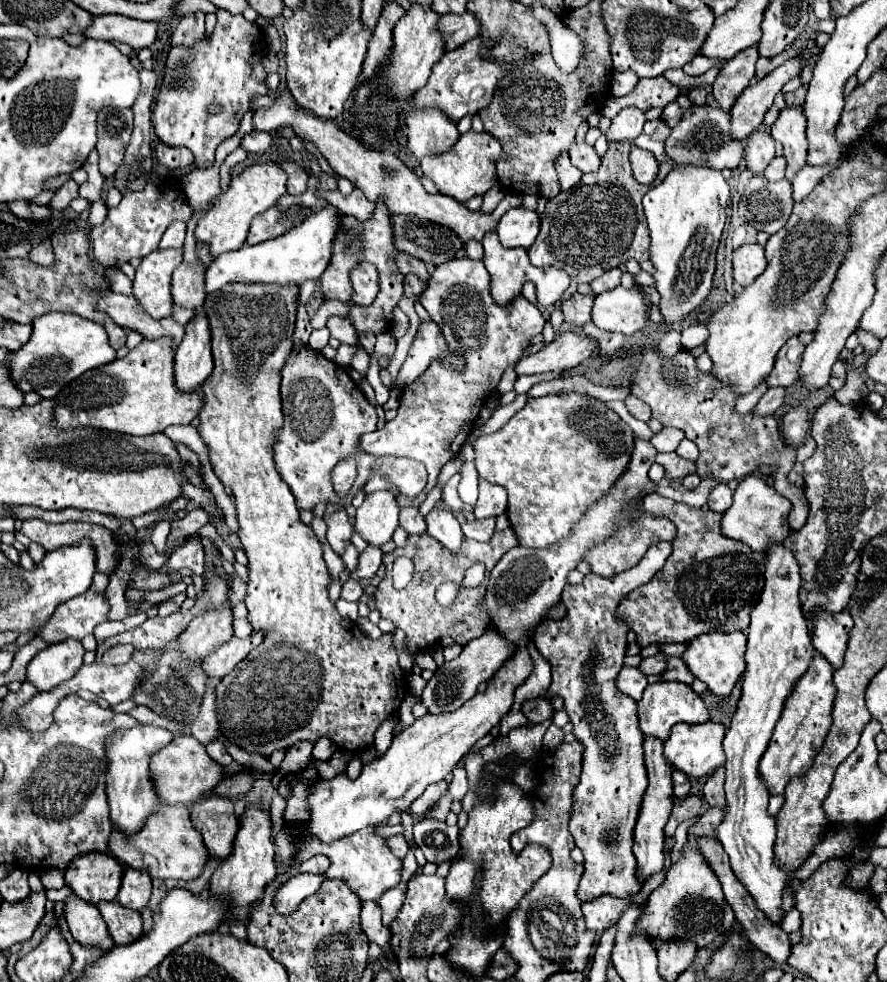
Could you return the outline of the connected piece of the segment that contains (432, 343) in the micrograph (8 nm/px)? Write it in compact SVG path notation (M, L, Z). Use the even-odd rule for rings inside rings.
M428 321L428 323L420 325L420 329L414 337L408 357L398 373L398 387L410 385L416 377L420 377L430 367L430 363L434 359L448 365L452 371L466 369L466 361L460 355L450 355L450 349L446 347L446 339L444 339L440 327L434 321Z

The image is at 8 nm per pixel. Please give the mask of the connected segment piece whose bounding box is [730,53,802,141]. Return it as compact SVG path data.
M798 53L796 57L788 59L784 65L774 69L770 75L766 75L762 81L744 89L744 93L730 109L730 125L734 139L742 141L762 125L764 113L772 107L776 93L782 91L784 83L798 77L800 69L802 69L802 59Z

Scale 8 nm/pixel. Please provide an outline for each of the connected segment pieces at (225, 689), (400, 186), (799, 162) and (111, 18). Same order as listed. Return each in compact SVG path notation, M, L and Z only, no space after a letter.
M230 283L226 287L222 287L220 291L212 293L206 297L204 301L204 311L208 315L210 321L210 329L212 329L212 355L214 355L214 371L210 375L210 379L206 379L206 383L202 385L202 395L206 399L202 411L200 411L200 435L206 441L208 449L210 449L210 461L214 465L214 473L218 475L218 479L228 485L232 489L234 501L236 501L236 511L238 511L238 537L244 545L244 551L248 555L250 567L248 567L248 593L246 593L246 607L248 607L248 619L252 623L254 629L264 629L266 637L264 641L252 649L248 653L246 659L242 659L242 663L236 665L236 669L232 673L228 673L218 685L216 685L216 709L218 709L218 719L220 719L220 731L222 735L242 747L248 753L260 753L264 757L270 757L274 751L286 751L288 747L292 747L298 741L316 741L320 737L328 737L334 741L336 747L346 749L346 751L362 751L366 747L370 747L374 743L374 731L378 729L378 725L390 717L392 713L396 713L400 709L402 699L408 695L408 683L404 679L404 671L398 665L398 649L394 645L394 635L382 635L380 639L368 639L360 629L348 629L342 623L342 617L338 615L334 603L328 597L328 567L322 559L322 549L318 543L318 537L314 535L310 525L304 525L300 521L300 513L298 507L294 503L294 495L290 491L290 487L286 487L286 481L278 475L276 467L274 467L274 459L272 459L272 443L274 443L274 431L282 427L284 423L284 415L280 409L280 371L284 365L286 355L290 353L294 341L294 323L296 323L296 309L298 309L298 295L300 289L296 285L266 285L266 283Z
M290 93L276 95L276 103L274 103L272 107L254 111L254 127L258 127L258 131L268 131L268 133L270 133L272 129L278 129L278 127L282 127L282 125L290 125L298 137L310 139L310 141L320 149L320 153L328 159L330 167L332 167L338 175L346 177L354 187L358 187L358 189L366 195L368 201L372 201L372 203L382 201L382 203L388 207L390 213L416 215L416 217L420 217L420 219L428 219L428 221L446 225L446 227L450 227L452 231L456 231L458 237L460 237L462 241L468 241L468 239L482 241L484 233L494 231L494 229L496 229L496 223L500 221L500 217L502 217L508 209L520 207L520 205L522 205L522 195L520 195L520 193L508 193L508 195L498 203L498 207L496 207L490 215L484 215L484 213L468 211L462 203L458 203L456 199L450 199L448 195L442 195L442 193L430 195L430 193L422 187L418 175L416 175L410 167L406 167L396 155L384 153L384 151L366 149L358 139L354 139L354 137L350 137L348 133L340 131L332 121L314 117L314 115L304 113L304 111L298 111Z
M802 105L784 107L772 125L772 137L784 145L784 157L788 161L786 179L792 181L798 169L806 165L806 117L802 115Z
M100 15L94 17L86 31L86 37L102 41L128 43L132 49L140 51L156 41L158 23L142 23L138 19L126 19L122 15Z

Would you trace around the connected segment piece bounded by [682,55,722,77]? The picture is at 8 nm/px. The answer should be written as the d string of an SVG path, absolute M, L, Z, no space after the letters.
M696 55L696 57L694 57L690 63L686 63L682 69L684 69L686 75L698 77L698 75L704 75L708 69L718 67L718 65L722 65L720 59L710 59L710 57L706 57L706 55Z

